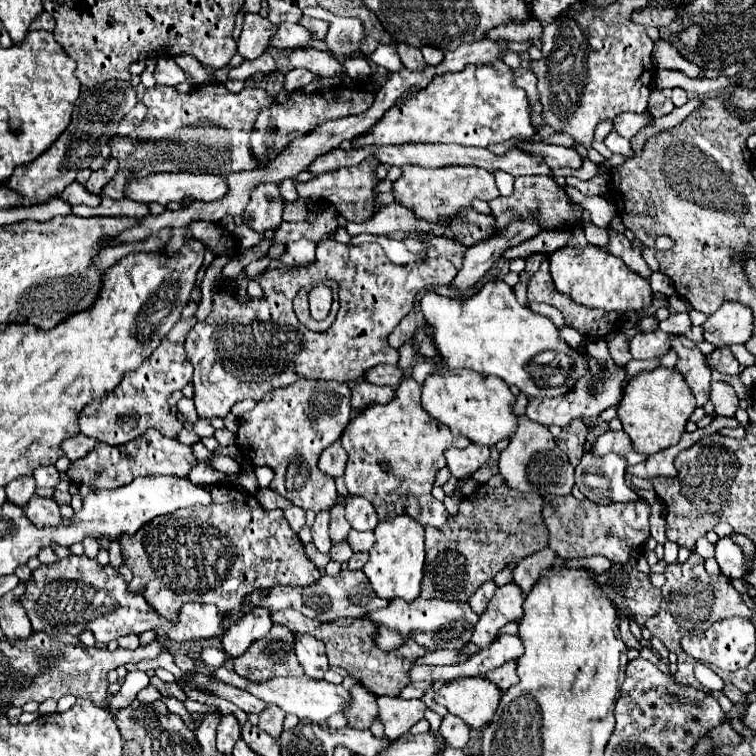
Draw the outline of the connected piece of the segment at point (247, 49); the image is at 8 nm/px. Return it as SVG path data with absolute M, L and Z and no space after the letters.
M246 13L242 33L238 37L238 53L244 59L256 59L268 49L268 41L274 35L276 25L260 13Z

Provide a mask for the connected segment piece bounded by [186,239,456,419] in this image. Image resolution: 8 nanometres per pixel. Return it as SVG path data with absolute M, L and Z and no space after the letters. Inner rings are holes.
M322 241L316 245L316 259L306 267L280 267L274 271L266 271L260 275L260 285L264 289L264 299L248 299L248 303L238 303L236 295L218 287L214 291L212 313L202 321L198 321L186 337L186 353L188 361L194 367L194 403L200 417L224 417L236 401L254 399L260 401L268 391L278 387L288 387L298 381L300 375L306 379L334 379L338 383L350 383L362 377L362 373L378 363L396 365L398 353L388 345L388 335L396 327L396 323L406 317L416 301L418 291L430 285L448 285L456 277L456 267L444 259L430 261L414 261L406 265L394 265L382 251L378 243L362 243L358 247L350 247L336 241ZM320 279L336 279L340 285L340 309L336 321L330 329L316 333L306 329L298 317L294 317L292 299L298 289L308 283L318 283Z

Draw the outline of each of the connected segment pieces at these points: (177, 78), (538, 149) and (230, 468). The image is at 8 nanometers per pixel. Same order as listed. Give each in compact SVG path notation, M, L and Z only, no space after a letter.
M159 57L154 79L160 85L178 85L184 81L184 73L171 57Z
M524 143L520 149L532 151L536 155L542 155L548 163L550 169L554 167L570 167L570 169L580 169L584 159L578 155L576 149L568 147L558 147L558 145L544 145L544 143Z
M214 455L212 457L212 465L216 467L216 471L222 471L226 475L230 473L240 473L242 469L238 467L238 463L232 459L232 457L226 457L226 455Z

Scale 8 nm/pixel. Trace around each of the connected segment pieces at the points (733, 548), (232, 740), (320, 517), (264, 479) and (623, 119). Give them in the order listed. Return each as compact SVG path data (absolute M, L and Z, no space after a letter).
M720 539L716 543L716 561L728 579L740 579L748 573L746 557L732 539Z
M224 715L218 725L218 751L222 755L232 755L232 749L238 739L240 739L240 725L236 717Z
M318 513L316 521L312 525L312 543L318 547L318 551L330 551L330 535L328 535L328 521L330 513Z
M256 467L254 473L256 473L256 479L258 479L260 487L268 487L270 481L274 479L274 471L270 467Z
M646 109L644 113L638 113L638 115L634 115L634 113L622 113L622 115L618 115L618 117L614 117L614 129L622 135L622 137L626 137L626 139L630 139L630 137L634 137L640 129L644 129L646 125L650 125L654 121L654 117L652 117L652 113Z

